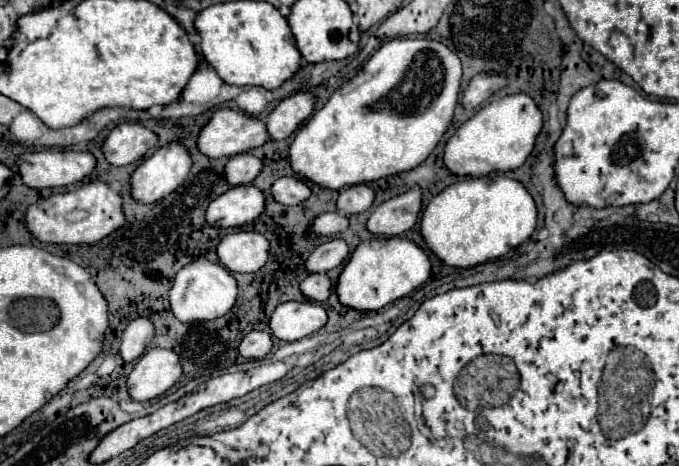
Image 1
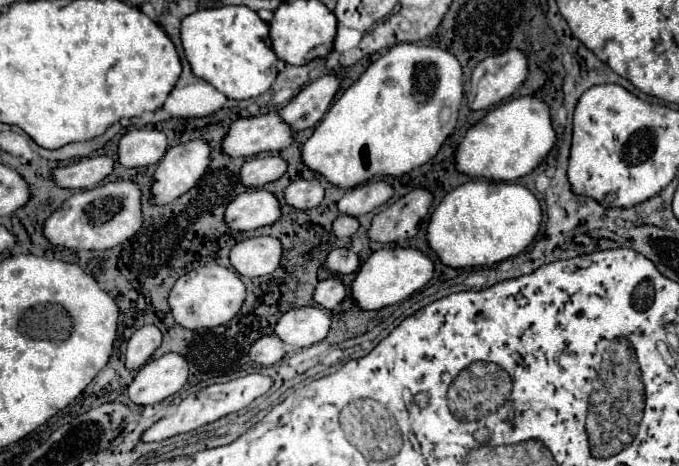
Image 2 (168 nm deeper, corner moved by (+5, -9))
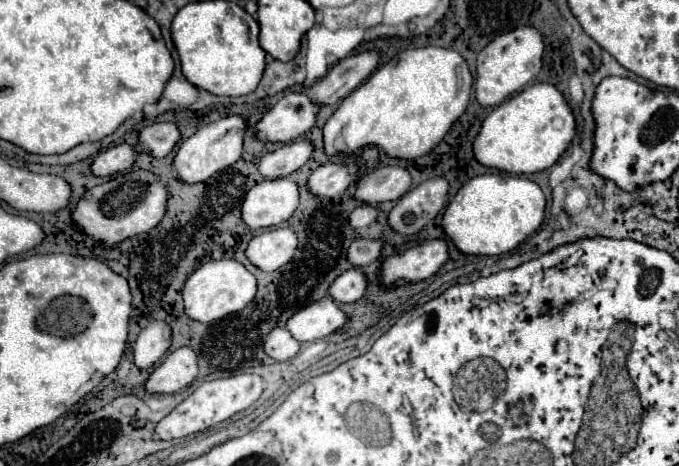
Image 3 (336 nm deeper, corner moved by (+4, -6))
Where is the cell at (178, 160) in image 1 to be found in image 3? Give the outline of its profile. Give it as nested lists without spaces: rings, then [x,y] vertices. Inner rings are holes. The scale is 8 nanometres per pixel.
[[[226,116],[218,122],[202,126],[194,136],[184,140],[178,148],[174,166],[180,174],[180,178],[188,184],[194,184],[200,180],[208,180],[212,174],[236,164],[238,158],[242,156],[244,132],[246,132],[246,118],[242,118],[242,116]]]

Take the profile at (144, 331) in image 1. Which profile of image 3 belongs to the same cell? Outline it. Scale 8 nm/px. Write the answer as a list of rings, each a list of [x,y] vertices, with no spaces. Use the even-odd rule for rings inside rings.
[[[154,320],[150,326],[146,326],[134,344],[134,364],[138,368],[150,368],[154,366],[170,348],[172,330],[166,322]]]

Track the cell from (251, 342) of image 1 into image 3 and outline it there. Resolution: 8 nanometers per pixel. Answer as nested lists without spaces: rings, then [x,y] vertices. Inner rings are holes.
[[[274,328],[266,338],[264,350],[274,360],[284,362],[284,360],[290,360],[292,356],[296,356],[296,352],[300,350],[300,342],[286,328]]]

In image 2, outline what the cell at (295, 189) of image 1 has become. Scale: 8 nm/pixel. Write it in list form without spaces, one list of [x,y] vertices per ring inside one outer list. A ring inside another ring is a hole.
[[[299,179],[293,181],[287,189],[285,189],[285,201],[287,205],[295,207],[295,209],[313,209],[323,201],[323,187],[319,185],[317,179],[307,181],[307,179]]]

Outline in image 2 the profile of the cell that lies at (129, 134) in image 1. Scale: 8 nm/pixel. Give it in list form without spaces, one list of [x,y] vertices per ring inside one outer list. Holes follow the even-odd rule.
[[[131,129],[117,147],[117,157],[123,167],[155,165],[167,151],[167,139],[155,129]]]

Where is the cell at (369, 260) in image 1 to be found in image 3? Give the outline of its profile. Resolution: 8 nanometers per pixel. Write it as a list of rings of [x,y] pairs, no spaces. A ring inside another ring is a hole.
[[[428,240],[400,256],[386,258],[382,264],[380,280],[384,286],[394,286],[398,278],[408,282],[420,282],[430,278],[448,260],[448,244],[444,240]]]

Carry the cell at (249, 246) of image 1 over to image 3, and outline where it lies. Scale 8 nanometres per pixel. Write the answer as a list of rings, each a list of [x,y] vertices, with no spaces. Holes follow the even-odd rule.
[[[274,228],[258,234],[246,248],[248,260],[264,272],[274,272],[288,264],[298,246],[298,238],[292,228]]]

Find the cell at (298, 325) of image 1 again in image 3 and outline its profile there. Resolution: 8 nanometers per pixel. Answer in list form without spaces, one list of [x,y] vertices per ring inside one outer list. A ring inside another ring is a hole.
[[[332,298],[318,300],[308,308],[298,310],[286,324],[286,328],[300,342],[312,342],[330,336],[348,322],[348,316],[336,306]]]

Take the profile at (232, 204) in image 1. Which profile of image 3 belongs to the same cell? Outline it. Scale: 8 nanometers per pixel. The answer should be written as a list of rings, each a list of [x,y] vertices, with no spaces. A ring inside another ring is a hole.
[[[290,178],[264,180],[248,192],[242,204],[242,220],[254,230],[278,226],[294,214],[298,202],[298,186]]]

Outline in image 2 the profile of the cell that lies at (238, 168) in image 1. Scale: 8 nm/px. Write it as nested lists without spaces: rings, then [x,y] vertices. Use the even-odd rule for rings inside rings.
[[[251,157],[243,163],[239,177],[245,187],[263,187],[279,179],[287,169],[287,163],[281,157]]]

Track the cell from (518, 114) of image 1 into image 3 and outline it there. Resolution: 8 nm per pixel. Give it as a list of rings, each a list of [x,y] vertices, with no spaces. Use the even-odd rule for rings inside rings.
[[[538,82],[496,106],[474,140],[474,156],[488,168],[510,174],[532,174],[554,166],[576,134],[576,118],[564,94],[546,82]]]

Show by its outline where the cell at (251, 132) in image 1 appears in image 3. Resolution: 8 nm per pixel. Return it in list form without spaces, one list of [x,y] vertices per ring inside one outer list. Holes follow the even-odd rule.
[[[290,92],[258,122],[258,136],[270,142],[296,140],[316,124],[316,114],[318,106],[304,92]]]

